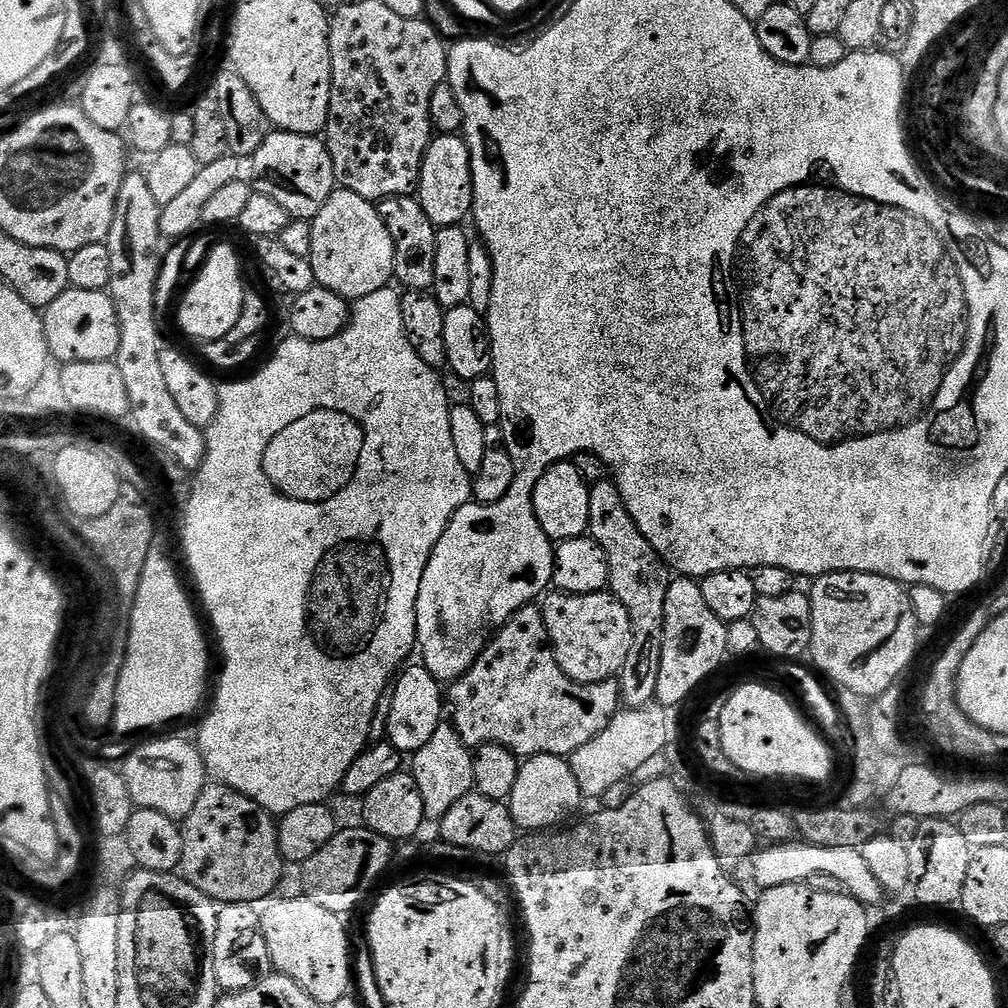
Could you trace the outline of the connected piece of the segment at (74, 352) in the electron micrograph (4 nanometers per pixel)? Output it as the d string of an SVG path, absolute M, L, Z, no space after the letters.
M69 287L48 308L43 309L44 333L48 355L61 365L78 362L115 361L120 341L120 323L114 302L107 291L78 290Z

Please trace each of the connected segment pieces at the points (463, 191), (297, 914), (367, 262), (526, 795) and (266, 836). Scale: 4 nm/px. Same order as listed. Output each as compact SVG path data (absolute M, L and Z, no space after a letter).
M433 135L422 162L420 181L416 187L415 197L420 201L426 218L436 228L455 228L463 225L472 215L474 202L474 182L472 181L472 163L470 150L463 135Z
M307 898L298 900L277 899L276 904L269 903L263 909L262 919L264 922L264 933L266 934L266 946L272 959L271 967L281 976L288 976L310 998L314 998L321 1006L330 1006L338 1002L338 998L349 995L352 984L352 960L348 957L348 932L339 915L330 910L322 910L318 902Z
M340 188L332 193L326 206L318 210L311 222L310 259L319 287L329 288L345 300L355 302L393 283L394 242L390 230L386 230L386 222L382 222L379 207L373 201L358 198L358 194Z
M529 756L521 763L520 773L514 782L514 790L510 797L512 817L520 830L552 830L563 825L567 816L576 812L582 801L582 793L578 786L578 778L574 778L571 763L563 756Z
M219 782L202 790L194 810L182 821L184 849L179 871L202 894L225 904L255 904L267 901L279 886L286 865L278 846L278 824L271 812Z

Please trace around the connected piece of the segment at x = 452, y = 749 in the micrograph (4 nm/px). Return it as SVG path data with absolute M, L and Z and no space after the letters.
M440 723L430 742L426 742L422 750L411 753L410 760L410 775L414 782L418 782L418 791L422 794L425 821L439 822L450 811L450 806L454 806L454 802L466 798L466 794L476 787L473 749L465 746L458 730L452 727L451 723Z

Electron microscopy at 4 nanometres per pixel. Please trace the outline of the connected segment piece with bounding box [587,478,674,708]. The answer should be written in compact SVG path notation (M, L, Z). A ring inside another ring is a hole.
M605 478L590 487L590 522L587 535L606 550L606 562L610 566L608 588L613 596L626 606L632 627L632 649L620 672L621 701L629 708L644 708L656 700L658 670L662 666L662 638L666 618L666 590L674 576L663 558L646 542L646 534L638 530L626 502L611 479Z

